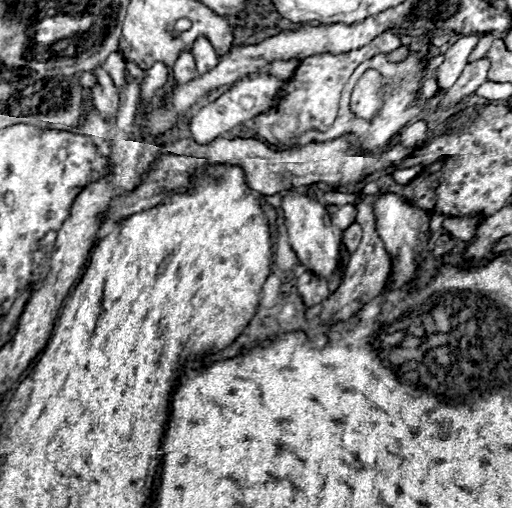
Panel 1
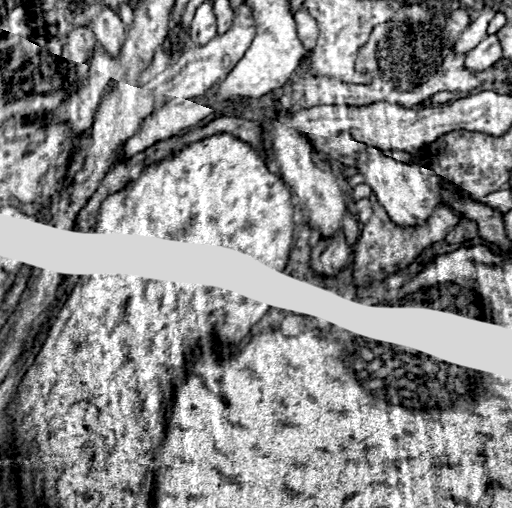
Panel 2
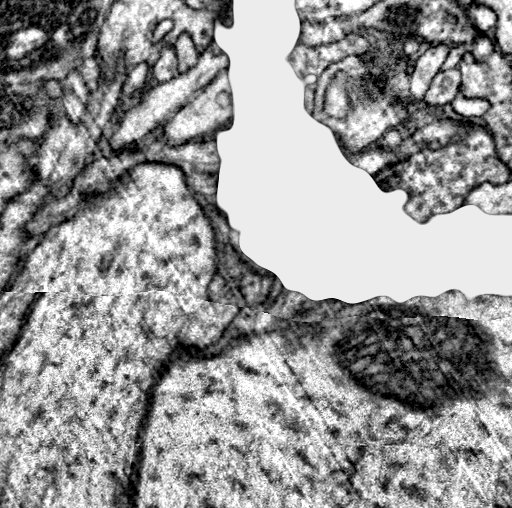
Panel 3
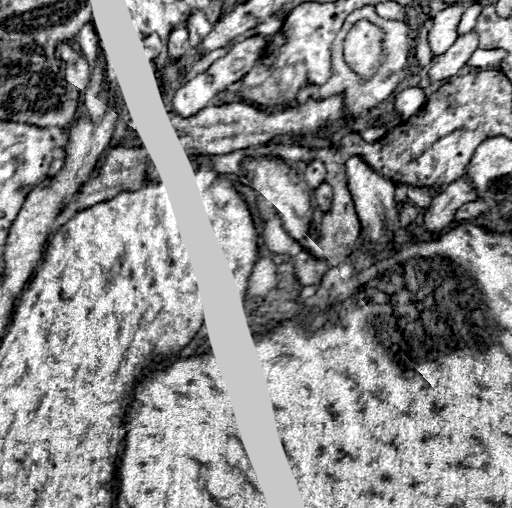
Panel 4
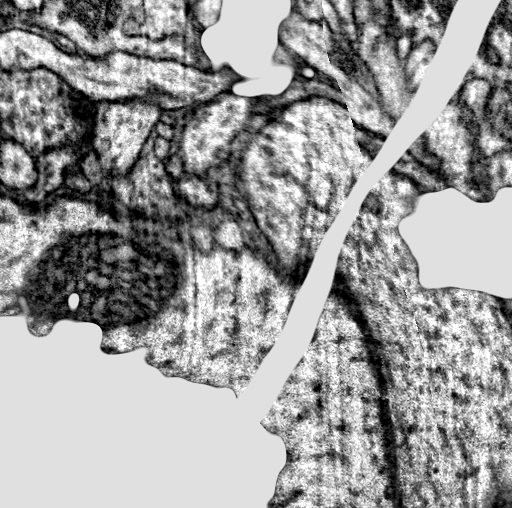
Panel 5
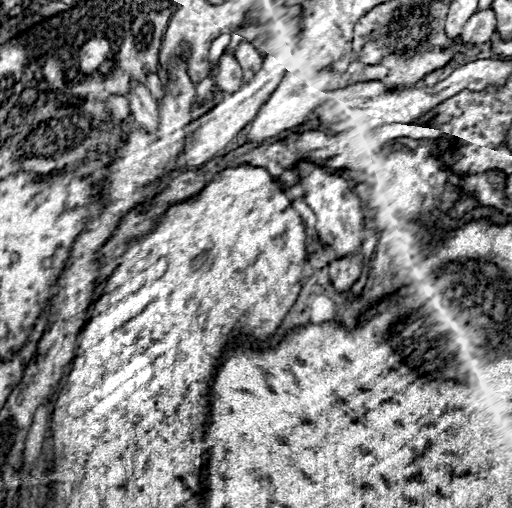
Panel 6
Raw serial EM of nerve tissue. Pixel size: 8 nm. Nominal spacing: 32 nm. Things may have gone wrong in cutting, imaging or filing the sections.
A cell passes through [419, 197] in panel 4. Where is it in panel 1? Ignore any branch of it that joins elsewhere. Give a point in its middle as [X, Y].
[458, 226]

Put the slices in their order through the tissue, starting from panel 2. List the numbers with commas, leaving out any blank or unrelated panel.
2, 5, 6, 3, 1, 4

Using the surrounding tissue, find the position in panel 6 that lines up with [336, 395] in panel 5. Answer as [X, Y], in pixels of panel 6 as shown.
[257, 445]

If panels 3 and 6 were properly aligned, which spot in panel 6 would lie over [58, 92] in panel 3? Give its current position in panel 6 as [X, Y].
[129, 111]

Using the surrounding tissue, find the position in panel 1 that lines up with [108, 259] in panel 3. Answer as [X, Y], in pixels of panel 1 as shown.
[171, 252]

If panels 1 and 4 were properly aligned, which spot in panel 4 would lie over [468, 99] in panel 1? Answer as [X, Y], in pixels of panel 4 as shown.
[463, 67]

